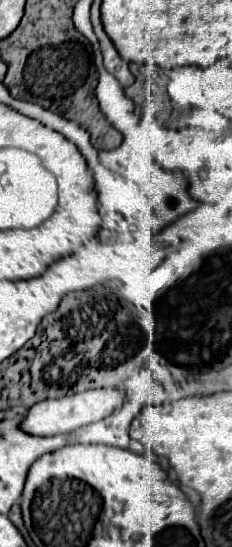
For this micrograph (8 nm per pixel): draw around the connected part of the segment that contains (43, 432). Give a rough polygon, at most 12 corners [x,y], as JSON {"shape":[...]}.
{"shape":[[86,390],[42,400],[20,430],[56,436],[110,416],[118,390]]}

